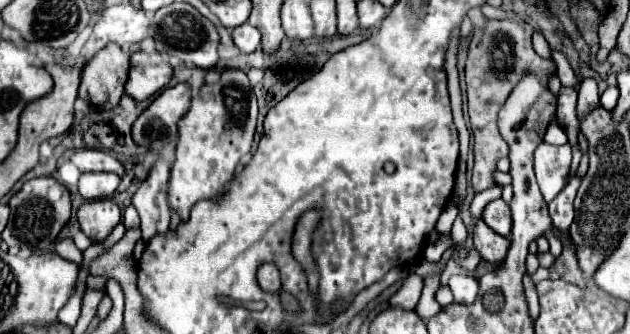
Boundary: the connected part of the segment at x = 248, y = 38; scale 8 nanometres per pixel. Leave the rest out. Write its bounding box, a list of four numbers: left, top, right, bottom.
[232,24,260,54]

